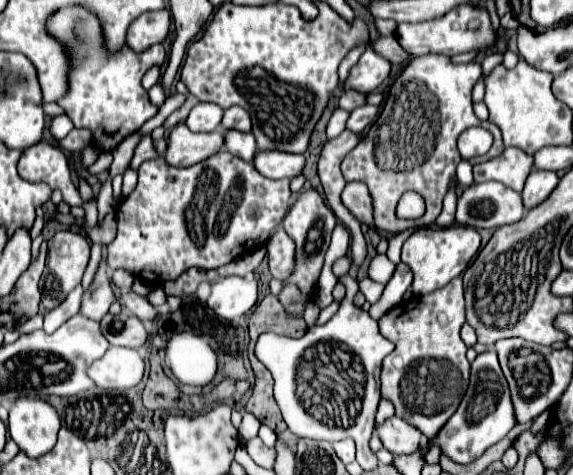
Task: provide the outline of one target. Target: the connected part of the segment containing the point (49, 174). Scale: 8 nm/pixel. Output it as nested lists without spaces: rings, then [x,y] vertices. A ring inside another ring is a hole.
[[[40,142],[36,146],[30,146],[22,152],[20,162],[18,162],[18,174],[20,176],[30,176],[32,182],[46,182],[50,188],[58,188],[64,196],[64,202],[70,206],[84,206],[86,208],[86,226],[96,224],[96,204],[84,204],[78,188],[72,184],[70,168],[68,168],[68,158],[66,154],[48,142]]]

